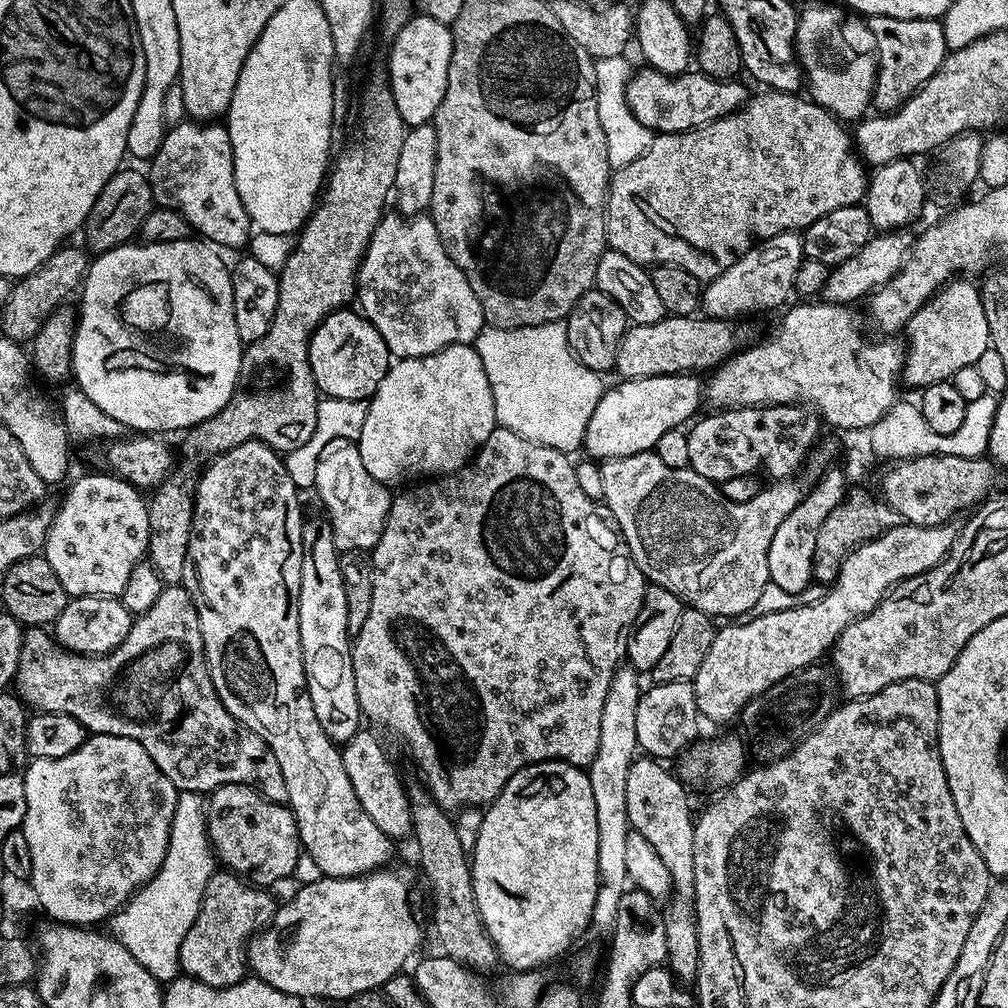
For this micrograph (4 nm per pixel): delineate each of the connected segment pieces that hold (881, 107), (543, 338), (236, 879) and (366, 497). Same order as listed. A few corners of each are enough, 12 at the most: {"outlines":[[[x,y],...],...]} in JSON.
{"outlines":[[[874,16],[876,89],[891,114],[942,66],[939,19]],[[566,323],[474,341],[499,427],[572,454],[606,391]],[[213,871],[180,971],[212,987],[246,976],[249,940],[276,916],[264,886]],[[357,441],[318,454],[314,492],[341,553],[375,548],[389,485]]]}

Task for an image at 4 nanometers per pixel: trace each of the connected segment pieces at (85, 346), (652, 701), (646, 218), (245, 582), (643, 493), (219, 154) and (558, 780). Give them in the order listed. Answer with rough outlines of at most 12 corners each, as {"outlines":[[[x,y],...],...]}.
{"outlines":[[[200,238],[99,253],[75,387],[136,434],[240,379],[229,265]],[[687,680],[652,684],[634,718],[637,745],[661,761],[697,739]],[[760,90],[653,135],[607,247],[707,282],[860,204],[827,108]],[[257,440],[199,473],[214,690],[270,746],[321,876],[385,867],[310,702],[301,493]],[[655,451],[606,460],[645,581],[707,616],[755,609],[806,491],[731,500]],[[220,122],[173,123],[147,165],[153,201],[217,249],[254,225]],[[543,760],[483,809],[478,914],[517,972],[589,931],[598,814]]]}

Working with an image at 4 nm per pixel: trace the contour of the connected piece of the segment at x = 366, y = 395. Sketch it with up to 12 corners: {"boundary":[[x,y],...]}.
{"boundary":[[359,311],[331,312],[310,338],[317,389],[368,400],[390,367]]}

